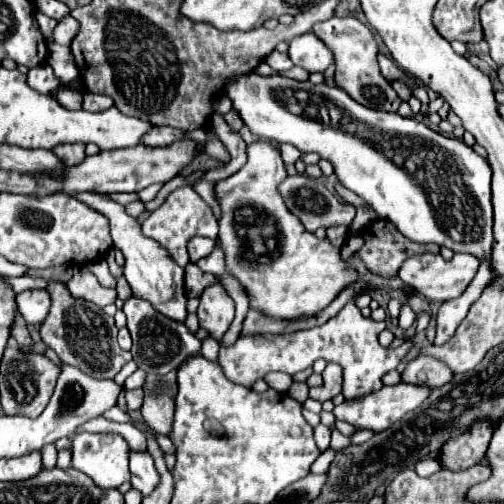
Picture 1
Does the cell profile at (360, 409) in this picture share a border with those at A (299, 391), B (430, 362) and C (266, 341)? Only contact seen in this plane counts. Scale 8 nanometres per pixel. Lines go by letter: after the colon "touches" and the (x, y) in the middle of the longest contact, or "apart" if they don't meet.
A: apart
B: touches (417, 384)
C: touches (365, 394)

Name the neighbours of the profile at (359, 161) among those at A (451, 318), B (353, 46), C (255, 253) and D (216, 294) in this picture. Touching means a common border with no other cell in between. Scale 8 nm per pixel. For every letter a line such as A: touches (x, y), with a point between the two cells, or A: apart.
A: touches (487, 263)
B: touches (363, 103)
C: touches (264, 139)
D: apart

